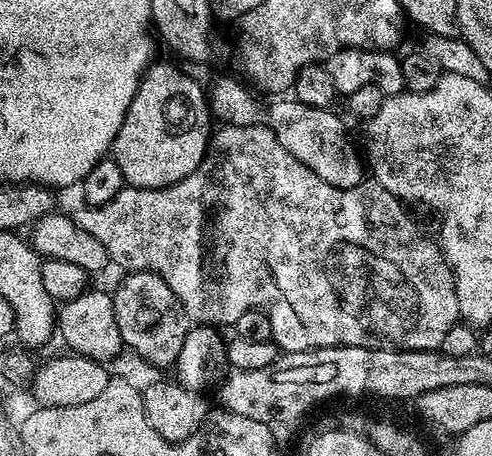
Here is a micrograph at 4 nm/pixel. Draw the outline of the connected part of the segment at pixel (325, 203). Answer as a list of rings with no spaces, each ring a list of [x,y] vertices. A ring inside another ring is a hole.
[[[223,124],[218,133],[215,132],[210,139],[210,148],[206,151],[206,158],[200,163],[200,167],[196,167],[196,171],[192,171],[192,175],[188,175],[184,179],[180,179],[180,183],[169,185],[163,189],[135,189],[133,187],[124,187],[116,195],[116,199],[112,199],[103,205],[95,205],[93,207],[82,207],[79,213],[76,213],[76,220],[80,227],[84,227],[90,235],[100,239],[101,245],[104,246],[107,258],[111,262],[114,261],[122,268],[122,271],[145,271],[148,273],[155,273],[160,275],[160,279],[164,279],[164,283],[168,283],[168,287],[172,287],[172,291],[178,297],[178,302],[186,308],[186,315],[191,322],[200,325],[212,325],[215,327],[233,327],[240,319],[240,315],[244,315],[244,311],[249,309],[262,309],[270,317],[272,323],[272,331],[274,336],[272,338],[275,345],[278,346],[282,353],[303,353],[309,349],[327,349],[328,347],[336,347],[337,345],[351,345],[352,347],[372,347],[373,349],[411,349],[412,351],[420,351],[421,349],[437,350],[444,343],[444,337],[448,334],[450,328],[459,324],[460,318],[458,316],[458,300],[456,299],[456,283],[454,282],[454,271],[451,269],[449,262],[446,261],[446,256],[442,254],[441,248],[437,244],[434,245],[425,237],[424,234],[418,230],[418,225],[412,218],[406,214],[407,206],[396,196],[392,191],[388,191],[383,185],[379,185],[373,179],[366,179],[361,185],[354,186],[348,190],[342,190],[340,187],[334,187],[331,183],[326,183],[324,179],[308,168],[304,163],[296,159],[284,149],[282,143],[273,134],[270,128],[265,124],[234,126]]]

